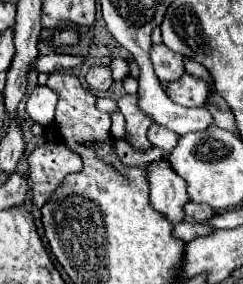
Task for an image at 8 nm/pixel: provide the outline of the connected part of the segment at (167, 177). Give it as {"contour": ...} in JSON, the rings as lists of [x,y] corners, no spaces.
{"contour":[[[162,156],[160,160],[146,164],[146,180],[150,184],[150,204],[172,224],[182,222],[182,206],[188,202],[188,184],[184,184],[184,178],[176,176],[176,172],[168,168],[168,160],[164,160]]]}

